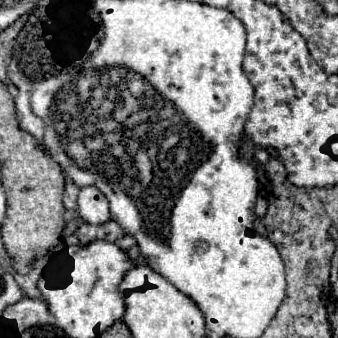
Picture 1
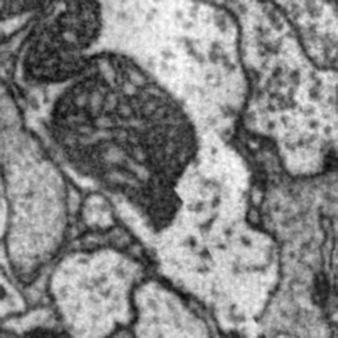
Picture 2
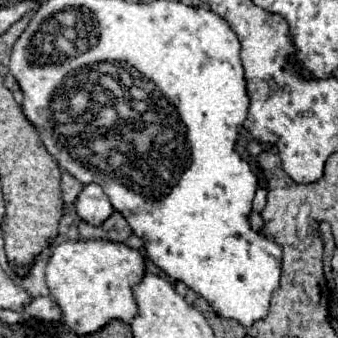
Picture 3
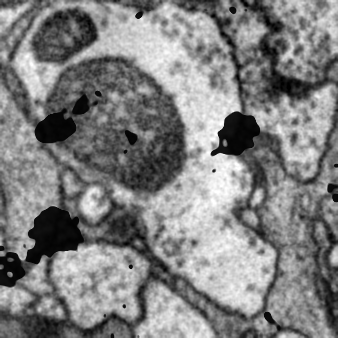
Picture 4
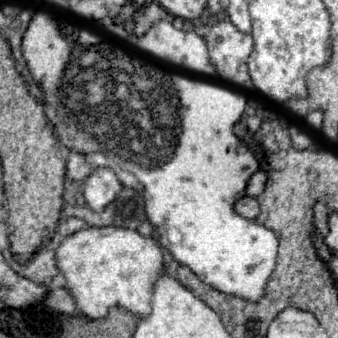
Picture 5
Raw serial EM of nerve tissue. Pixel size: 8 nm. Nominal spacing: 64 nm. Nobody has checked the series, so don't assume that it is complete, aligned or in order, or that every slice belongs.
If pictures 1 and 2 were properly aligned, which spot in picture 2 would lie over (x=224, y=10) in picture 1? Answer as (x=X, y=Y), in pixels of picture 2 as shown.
(x=220, y=2)

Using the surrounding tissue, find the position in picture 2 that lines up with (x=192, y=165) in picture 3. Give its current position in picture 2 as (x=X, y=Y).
(x=188, y=157)

